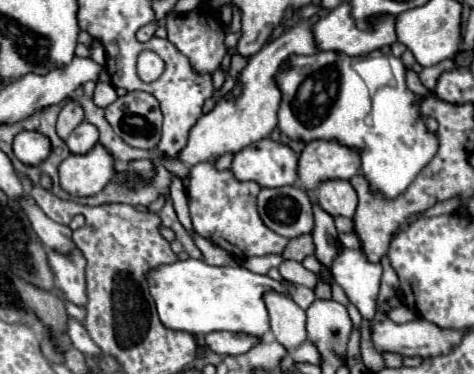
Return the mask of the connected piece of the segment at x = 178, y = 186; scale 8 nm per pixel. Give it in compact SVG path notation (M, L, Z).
M173 177L173 183L171 183L171 201L175 205L175 211L177 211L181 225L189 233L193 233L193 225L191 225L191 217L189 217L189 209L187 209L187 195L183 191L183 181L177 177Z

